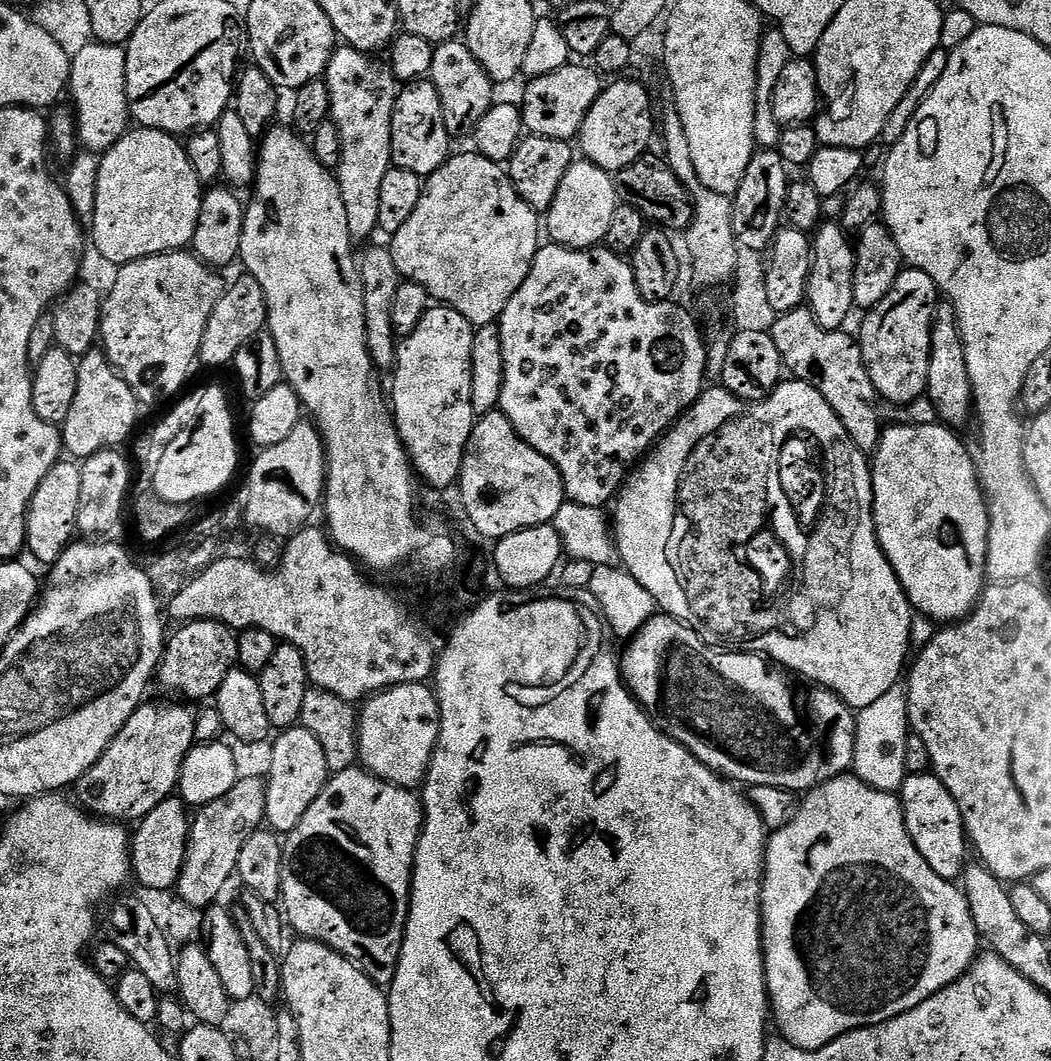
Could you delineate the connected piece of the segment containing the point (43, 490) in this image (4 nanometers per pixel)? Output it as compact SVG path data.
M61 460L46 474L35 491L28 508L27 551L45 566L51 566L64 553L77 533L78 497L81 494L81 472L72 460Z

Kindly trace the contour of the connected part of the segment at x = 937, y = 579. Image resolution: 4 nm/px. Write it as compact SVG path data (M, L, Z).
M935 423L896 424L883 429L870 464L872 517L878 542L908 596L908 603L919 615L932 621L959 622L975 608L986 587L988 502L969 445L967 448L951 427Z

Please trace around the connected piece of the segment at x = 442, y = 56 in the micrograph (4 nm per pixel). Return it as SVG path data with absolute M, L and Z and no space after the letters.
M453 38L445 44L438 44L432 50L432 71L430 79L438 90L440 105L444 111L444 125L448 127L449 137L456 138L463 134L471 133L474 125L490 110L494 103L492 88L494 82L488 75L474 54L470 54L467 44L463 39Z

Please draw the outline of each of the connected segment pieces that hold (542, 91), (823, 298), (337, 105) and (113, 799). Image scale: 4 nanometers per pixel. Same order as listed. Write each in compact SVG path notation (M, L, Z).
M570 62L562 70L554 70L554 74L534 76L527 81L524 104L519 105L519 110L524 127L531 135L569 142L579 137L582 122L602 91L601 73L591 67L583 68L580 64L583 63Z
M824 222L816 228L814 235L811 237L812 242L812 269L810 270L810 274L808 275L808 294L806 297L807 307L811 308L813 316L816 317L817 320L820 321L821 324L825 326L836 326L840 319L843 318L844 315L847 314L848 311L853 311L854 305L856 303L856 299L854 298L854 270L856 269L856 254L853 248L853 245L850 243L848 245L848 240L844 235L846 235L845 229L841 227L839 223L836 222Z
M337 47L328 62L326 83L330 120L340 132L340 162L334 169L340 193L349 213L376 224L378 194L392 162L392 115L398 95L398 81L383 63L356 48Z
M145 702L134 714L130 714L126 726L122 726L122 730L116 735L114 742L110 742L102 758L98 758L98 762L94 762L94 766L90 766L90 770L86 770L86 774L82 774L80 781L74 785L74 800L79 807L93 817L109 822L139 822L146 814L150 814L150 810L154 810L154 806L158 806L158 802L177 791L184 759L197 743L194 734L196 712L188 709L191 707L187 703L178 703L180 704Z

